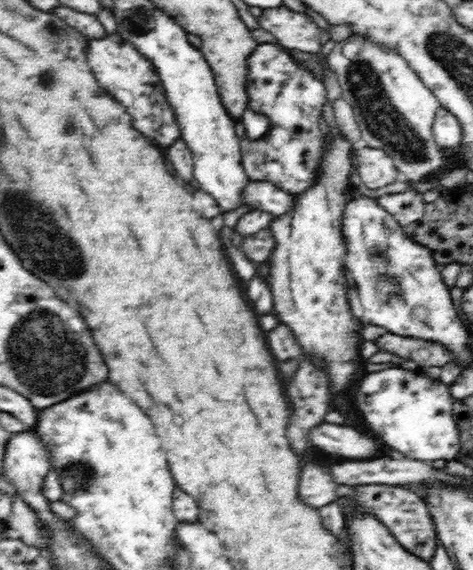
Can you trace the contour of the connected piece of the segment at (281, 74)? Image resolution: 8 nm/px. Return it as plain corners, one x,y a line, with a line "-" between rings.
258,43
256,50
246,58
246,65
248,106
267,116
273,129
264,138
252,140
246,135
242,121
236,120
245,173
251,181
270,182
290,195
302,194
310,190
317,179
323,155
325,128
321,114
326,102
324,83
278,43

